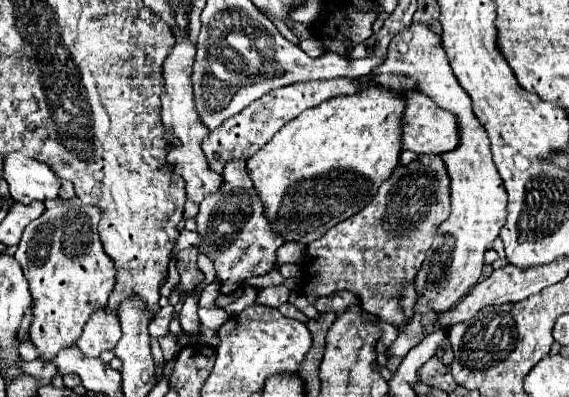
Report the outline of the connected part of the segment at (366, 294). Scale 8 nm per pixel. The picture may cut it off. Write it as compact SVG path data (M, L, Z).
M418 155L408 165L400 165L394 169L390 179L386 179L374 199L354 217L334 225L326 235L316 239L306 249L306 271L302 277L302 293L314 305L320 297L330 297L338 291L350 291L360 299L364 311L378 315L382 321L398 327L404 323L406 315L400 305L402 291L410 285L424 263L426 251L432 245L436 229L450 215L450 177L440 155Z

